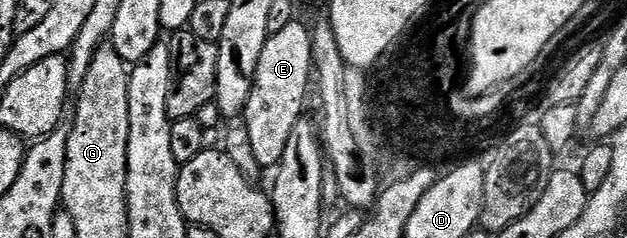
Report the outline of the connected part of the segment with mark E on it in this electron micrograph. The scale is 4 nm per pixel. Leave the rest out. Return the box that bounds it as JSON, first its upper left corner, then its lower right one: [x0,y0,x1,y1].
[243,22,314,170]

